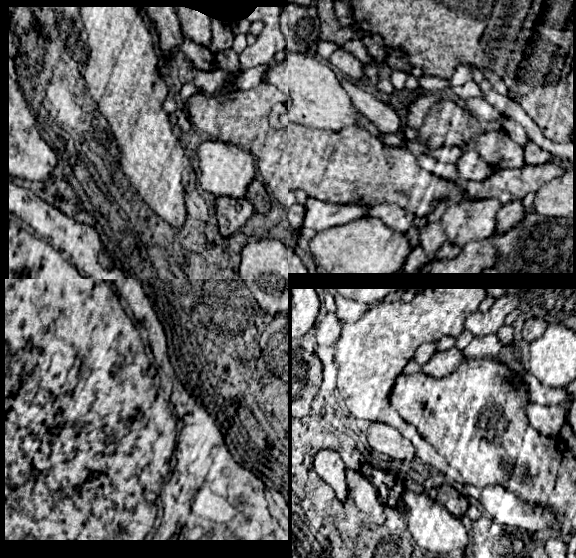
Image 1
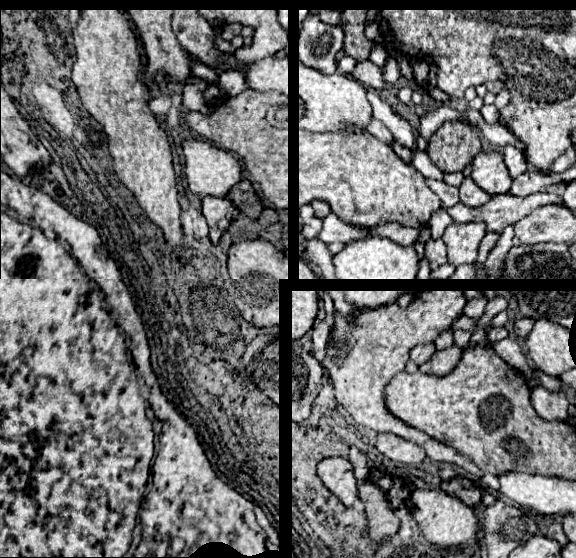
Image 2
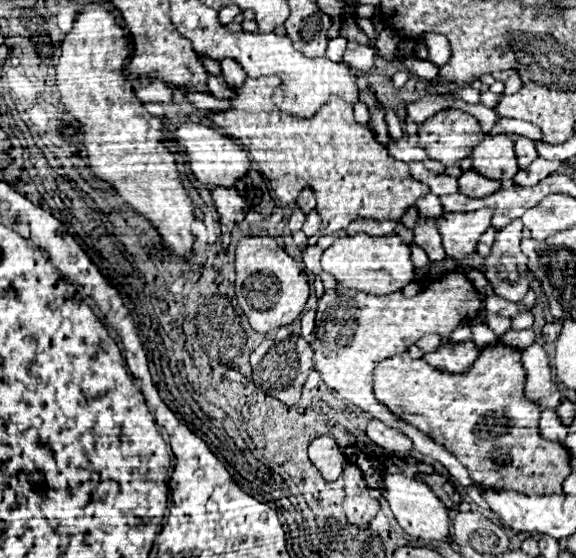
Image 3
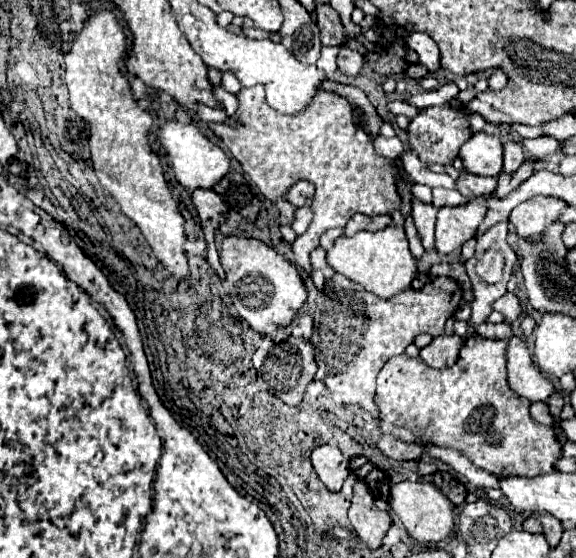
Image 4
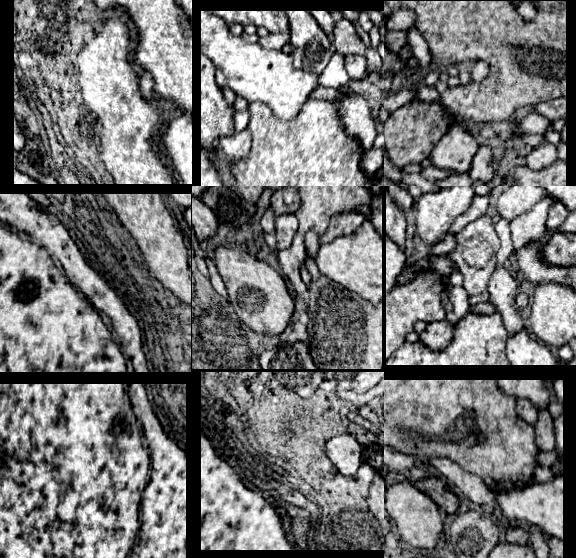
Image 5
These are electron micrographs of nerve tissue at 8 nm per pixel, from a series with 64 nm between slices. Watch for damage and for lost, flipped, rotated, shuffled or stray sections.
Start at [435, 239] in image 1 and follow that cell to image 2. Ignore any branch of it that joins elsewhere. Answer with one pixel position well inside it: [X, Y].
[435, 250]

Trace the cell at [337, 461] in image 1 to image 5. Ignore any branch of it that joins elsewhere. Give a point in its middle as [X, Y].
[345, 451]

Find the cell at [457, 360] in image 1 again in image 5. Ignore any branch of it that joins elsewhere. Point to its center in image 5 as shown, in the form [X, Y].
[437, 336]

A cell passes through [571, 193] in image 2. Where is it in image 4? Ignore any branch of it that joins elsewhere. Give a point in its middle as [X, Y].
[573, 164]

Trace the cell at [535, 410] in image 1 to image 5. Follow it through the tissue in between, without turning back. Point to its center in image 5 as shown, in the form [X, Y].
[524, 409]

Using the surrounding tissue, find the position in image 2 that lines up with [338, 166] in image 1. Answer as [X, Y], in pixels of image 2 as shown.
[363, 180]

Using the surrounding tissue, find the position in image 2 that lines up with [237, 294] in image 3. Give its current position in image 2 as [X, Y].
[224, 286]

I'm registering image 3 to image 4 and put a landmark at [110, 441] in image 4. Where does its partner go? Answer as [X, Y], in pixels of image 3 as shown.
[113, 447]

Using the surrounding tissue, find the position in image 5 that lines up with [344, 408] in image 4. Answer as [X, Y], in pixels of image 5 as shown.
[360, 401]

